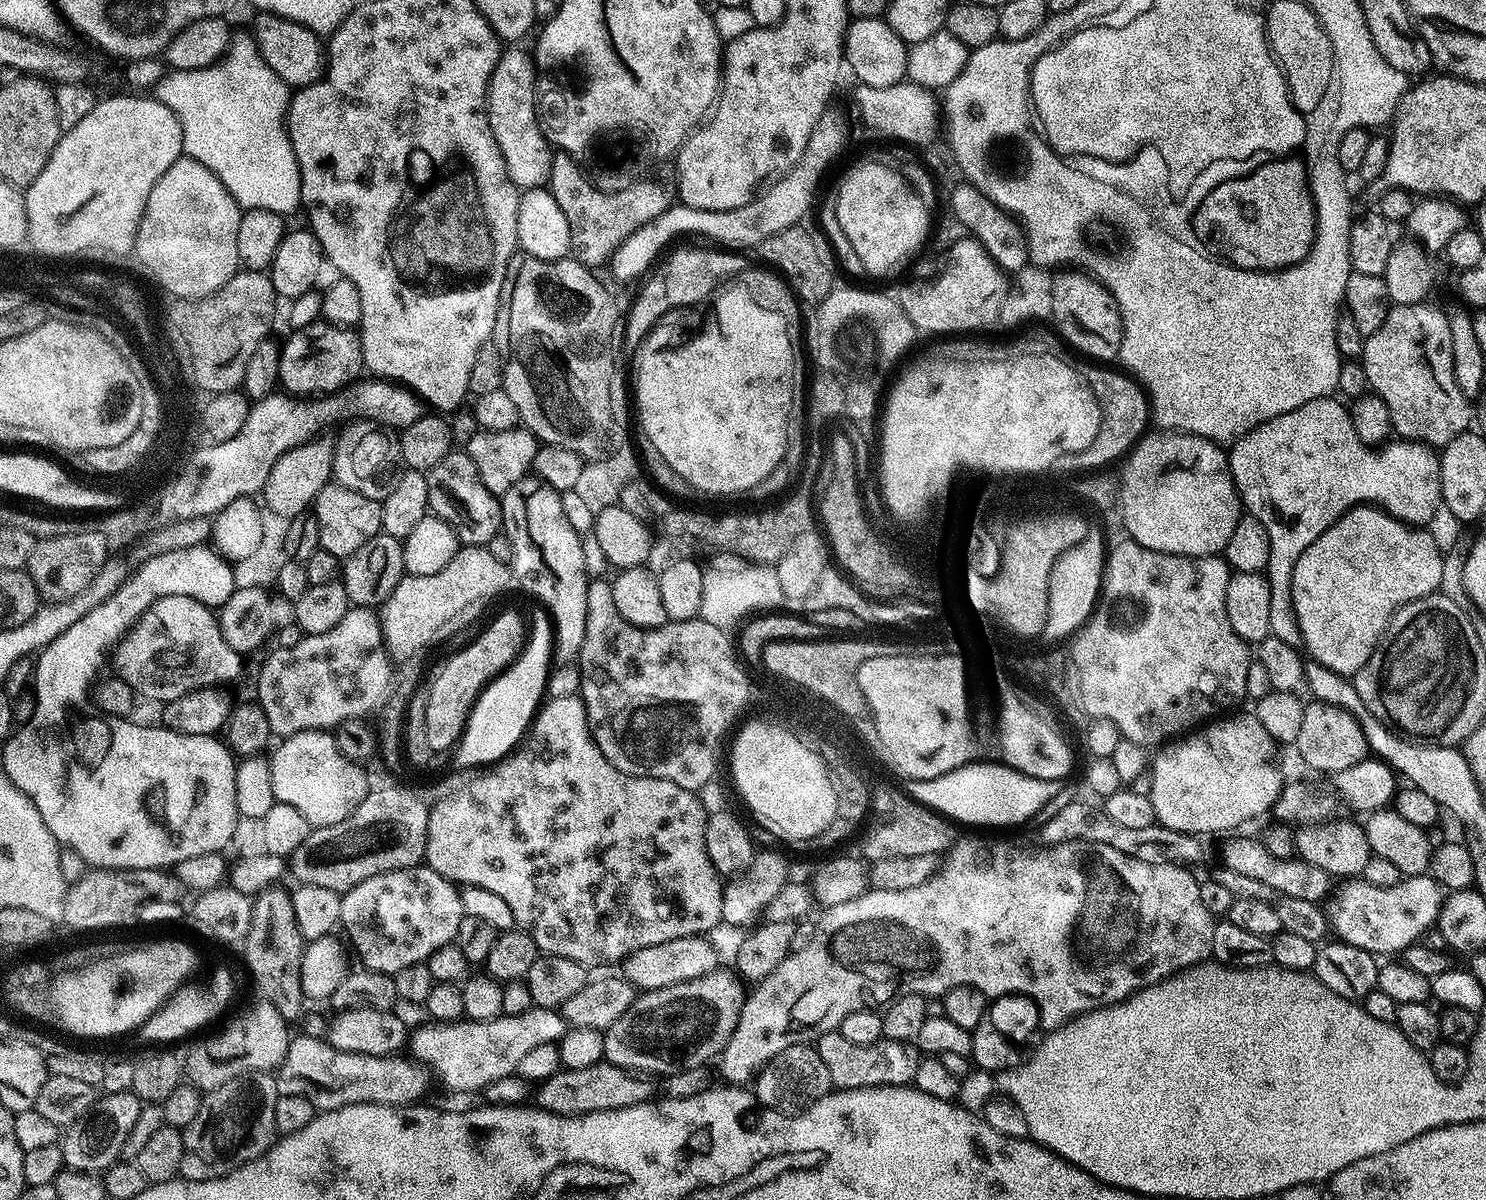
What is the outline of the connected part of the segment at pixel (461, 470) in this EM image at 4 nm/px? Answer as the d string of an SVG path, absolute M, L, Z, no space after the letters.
M453 450L426 473L428 477L428 511L456 531L456 539L464 546L488 546L502 532L504 515L500 509L501 497L486 490L486 482L478 474L478 466L467 451Z

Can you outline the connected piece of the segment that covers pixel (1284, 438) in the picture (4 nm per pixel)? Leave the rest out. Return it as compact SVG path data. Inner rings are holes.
M1336 398L1311 400L1306 406L1298 406L1298 410L1262 422L1262 426L1250 430L1250 434L1231 445L1228 465L1241 505L1247 515L1262 522L1270 538L1270 562L1266 570L1272 576L1291 575L1300 552L1357 506L1375 506L1408 526L1428 524L1442 512L1439 455L1427 444L1403 438L1393 439L1377 448L1364 444L1354 430L1348 408L1340 405Z

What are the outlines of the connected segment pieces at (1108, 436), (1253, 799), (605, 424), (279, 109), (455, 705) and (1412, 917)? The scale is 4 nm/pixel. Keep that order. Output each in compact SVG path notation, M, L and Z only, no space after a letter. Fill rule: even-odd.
M1092 362L1086 367L1086 378L1090 378L1096 388L1099 401L1102 402L1102 415L1105 419L1103 431L1093 437L1082 452L1074 458L1058 457L1054 465L1055 471L1060 473L1063 468L1072 468L1077 474L1083 473L1091 464L1111 465L1111 460L1116 460L1120 455L1131 453L1137 440L1145 435L1150 424L1150 405L1148 397L1141 385L1131 375L1123 371L1111 372L1111 367L1101 366ZM1124 375L1124 376L1123 376ZM1145 427L1145 428L1144 428Z
M1236 714L1225 715L1175 742L1165 743L1157 751L1161 752L1151 757L1151 798L1157 821L1163 827L1189 834L1228 834L1267 808L1269 811L1280 797L1282 779L1276 765L1276 741L1266 734L1255 714L1232 715Z
M521 251L513 256L506 270L494 333L494 343L504 360L502 391L514 402L519 423L533 432L537 441L574 450L579 456L608 452L630 424L630 392L624 389L624 376L612 349L622 312L616 309L615 298L596 275L575 258L543 260Z
M251 35L240 36L231 41L227 51L216 61L215 64L208 68L195 68L194 70L186 70L185 72L169 71L156 83L154 89L155 99L161 100L168 109L178 118L178 122L182 126L182 138L184 139L183 155L189 160L196 160L214 173L222 182L222 186L226 186L226 190L236 199L241 209L261 208L262 210L274 210L281 214L289 214L295 208L301 207L300 203L300 167L296 161L296 155L292 149L292 143L288 137L286 127L286 117L288 115L288 106L290 103L290 89L278 78L278 74L274 74L274 70L270 70L270 66L266 66L266 62L260 56L260 51L256 48L255 39Z
M504 612L496 616L488 624L488 629L481 636L472 636L463 648L452 652L453 656L440 668L440 673L427 685L430 690L430 702L426 702L426 739L429 740L433 753L440 754L455 749L460 741L456 732L460 732L460 724L464 724L464 712L472 696L476 696L476 688L500 668L516 652L517 645L522 641L522 630L526 620L515 616L512 612Z
M1428 874L1402 878L1394 886L1385 888L1370 886L1370 882L1366 882L1363 878L1344 878L1337 884L1340 885L1337 888L1335 885L1334 892L1336 890L1340 895L1340 917L1336 920L1336 928L1340 931L1337 932L1339 939L1346 941L1350 946L1358 946L1373 954L1381 954L1380 952L1400 954L1411 944L1417 943L1435 925L1440 905L1444 903L1446 895L1445 889Z

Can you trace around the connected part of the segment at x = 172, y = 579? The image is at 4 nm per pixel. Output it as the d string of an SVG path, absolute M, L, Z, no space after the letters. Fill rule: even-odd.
M212 546L207 548L180 548L177 552L164 552L161 556L154 556L146 561L140 572L136 573L132 580L128 579L121 583L116 594L103 601L90 612L83 616L74 626L70 626L62 634L58 634L58 638L54 638L39 653L39 658L34 664L34 678L40 682L40 690L50 691L50 688L64 688L66 680L64 680L64 670L72 666L72 654L96 654L99 653L101 645L104 642L112 640L113 637L120 633L121 629L128 629L135 624L136 619L152 605L153 600L157 596L192 596L195 600L200 600L209 606L219 606L228 599L228 593L233 591L232 584L233 565L224 559Z

